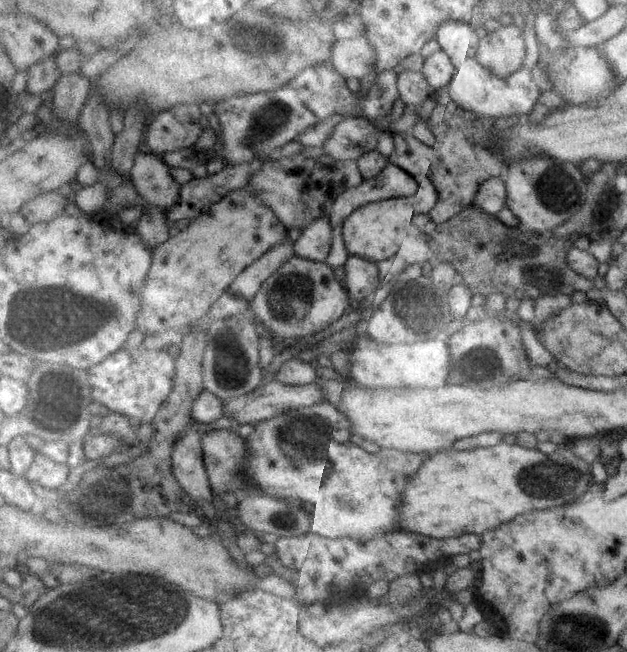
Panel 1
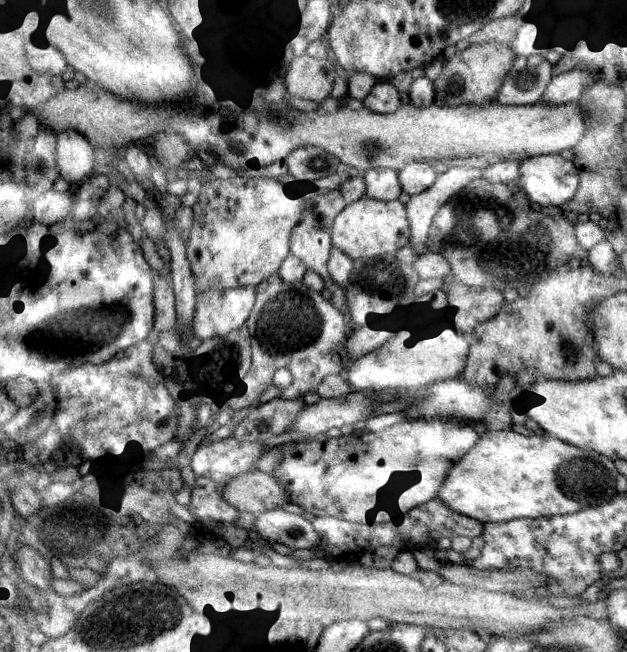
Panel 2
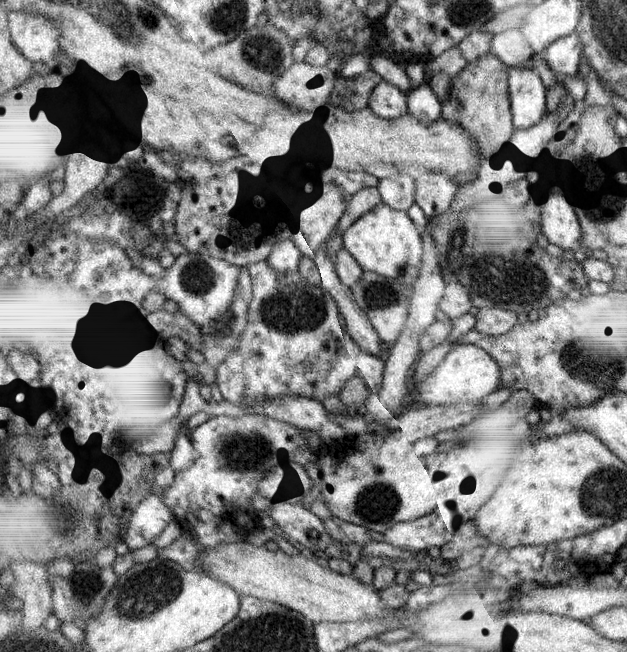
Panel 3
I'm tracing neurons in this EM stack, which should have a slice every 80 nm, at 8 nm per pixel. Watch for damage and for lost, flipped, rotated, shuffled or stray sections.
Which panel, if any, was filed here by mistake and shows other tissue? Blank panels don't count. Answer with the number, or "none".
none

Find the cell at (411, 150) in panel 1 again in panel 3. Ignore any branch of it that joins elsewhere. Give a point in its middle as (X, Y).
(435, 192)

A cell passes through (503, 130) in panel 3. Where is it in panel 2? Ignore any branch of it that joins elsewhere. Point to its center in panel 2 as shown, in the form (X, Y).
(471, 77)

